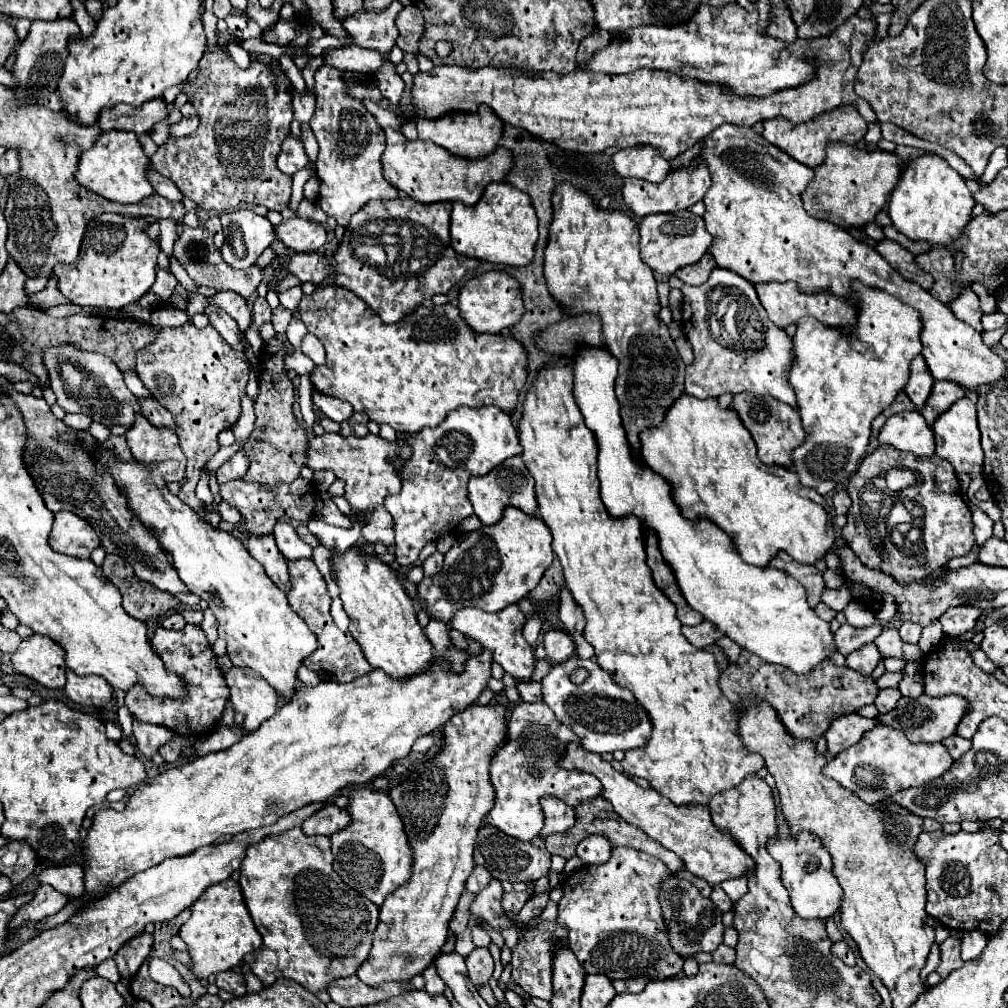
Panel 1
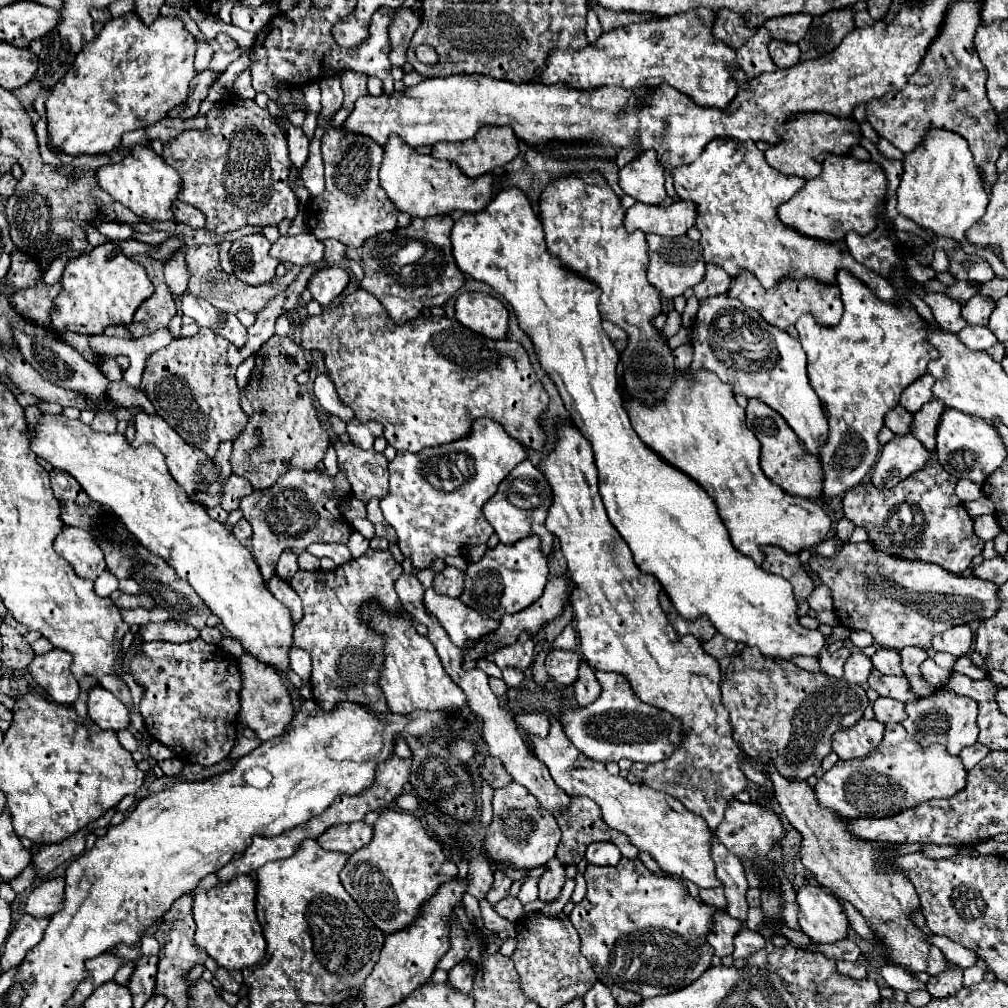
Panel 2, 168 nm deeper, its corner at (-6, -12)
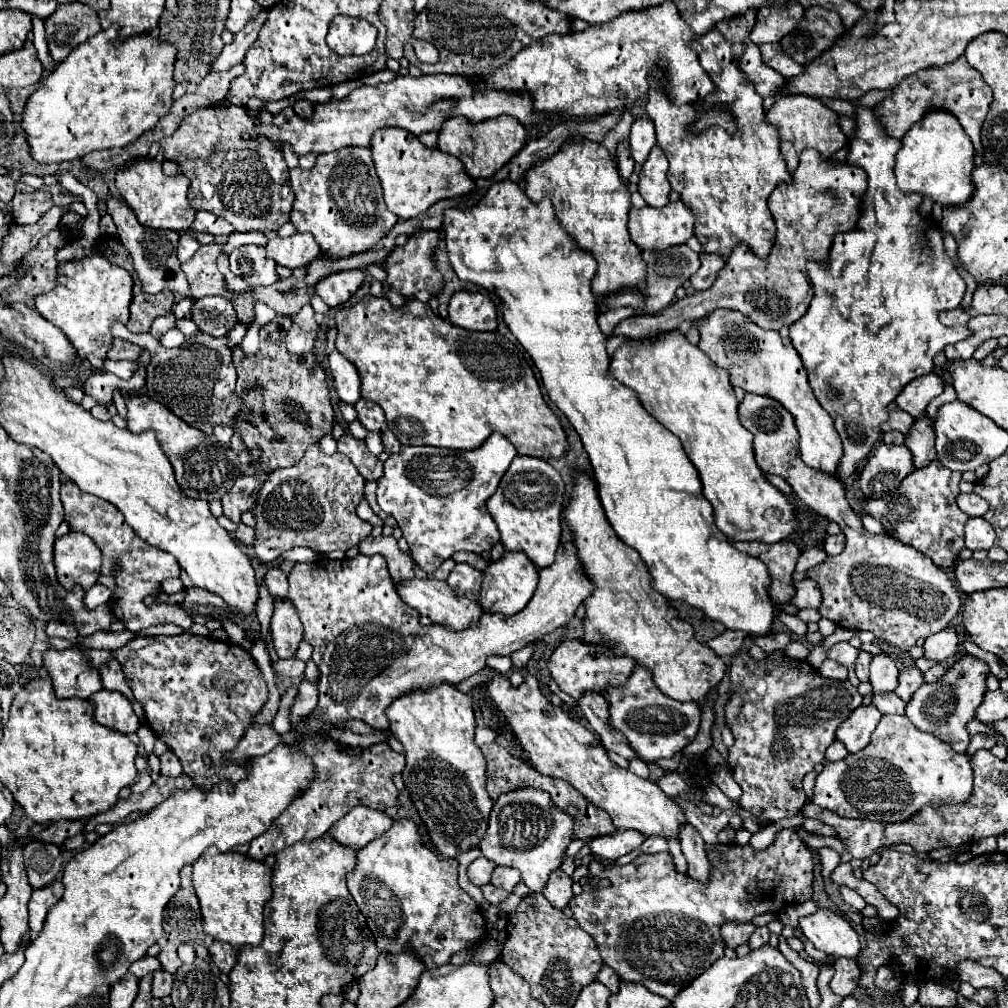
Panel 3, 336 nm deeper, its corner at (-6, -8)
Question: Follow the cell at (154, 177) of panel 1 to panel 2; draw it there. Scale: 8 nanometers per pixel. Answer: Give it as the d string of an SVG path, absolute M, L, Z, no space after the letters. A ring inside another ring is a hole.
M177 200L173 204L173 214L175 214L175 220L179 220L183 224L189 224L193 228L205 228L205 216L189 204L183 204L183 202Z

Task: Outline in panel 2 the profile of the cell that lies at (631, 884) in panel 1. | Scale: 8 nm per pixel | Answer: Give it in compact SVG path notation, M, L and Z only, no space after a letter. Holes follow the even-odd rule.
M621 858L617 866L587 866L585 870L587 894L575 904L569 920L573 922L579 938L581 952L593 964L597 978L605 986L621 986L643 998L671 994L695 982L707 968L711 968L713 950L707 944L707 934L713 926L715 906L707 906L687 892L687 886L673 878L663 878L649 872L641 860L633 862Z

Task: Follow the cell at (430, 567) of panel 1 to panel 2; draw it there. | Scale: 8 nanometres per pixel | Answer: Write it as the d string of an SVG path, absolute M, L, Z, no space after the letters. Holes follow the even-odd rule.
M447 566L443 572L439 572L439 574L435 576L433 588L438 594L457 598L461 592L463 592L464 582L465 574L463 571Z

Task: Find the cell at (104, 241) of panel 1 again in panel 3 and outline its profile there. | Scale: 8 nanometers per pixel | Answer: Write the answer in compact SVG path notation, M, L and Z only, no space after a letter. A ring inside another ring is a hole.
M93 252L83 256L81 260L61 262L57 288L37 296L35 308L45 320L61 328L75 346L79 358L87 358L97 370L113 344L109 328L113 322L127 324L131 300L133 300L131 274L125 268L111 264L101 252Z

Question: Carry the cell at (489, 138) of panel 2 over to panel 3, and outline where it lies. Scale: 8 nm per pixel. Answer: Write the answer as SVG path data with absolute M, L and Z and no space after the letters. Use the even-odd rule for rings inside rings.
M511 116L491 118L489 122L479 122L471 126L465 118L449 118L439 132L437 148L453 154L457 158L467 158L471 164L465 164L465 170L471 178L491 178L499 168L503 168L521 148L525 146L525 128Z

